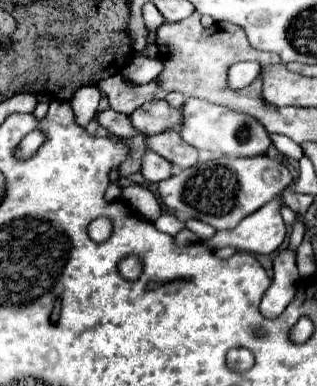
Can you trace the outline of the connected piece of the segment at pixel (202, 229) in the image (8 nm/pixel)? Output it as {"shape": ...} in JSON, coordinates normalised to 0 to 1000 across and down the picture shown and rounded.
{"shape":[[[599,567],[599,573],[587,573],[587,588],[593,588],[599,598],[612,598],[612,604],[625,609],[625,619],[631,619],[631,624],[650,624],[650,619],[662,619],[662,614],[681,604],[681,598],[675,598],[669,588],[656,588],[650,578],[606,573],[606,567]]]}

